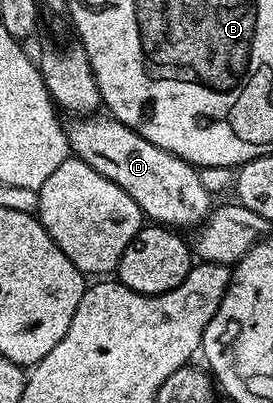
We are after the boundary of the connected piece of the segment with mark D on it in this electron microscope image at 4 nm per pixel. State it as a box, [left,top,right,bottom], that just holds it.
[70,116,211,228]

